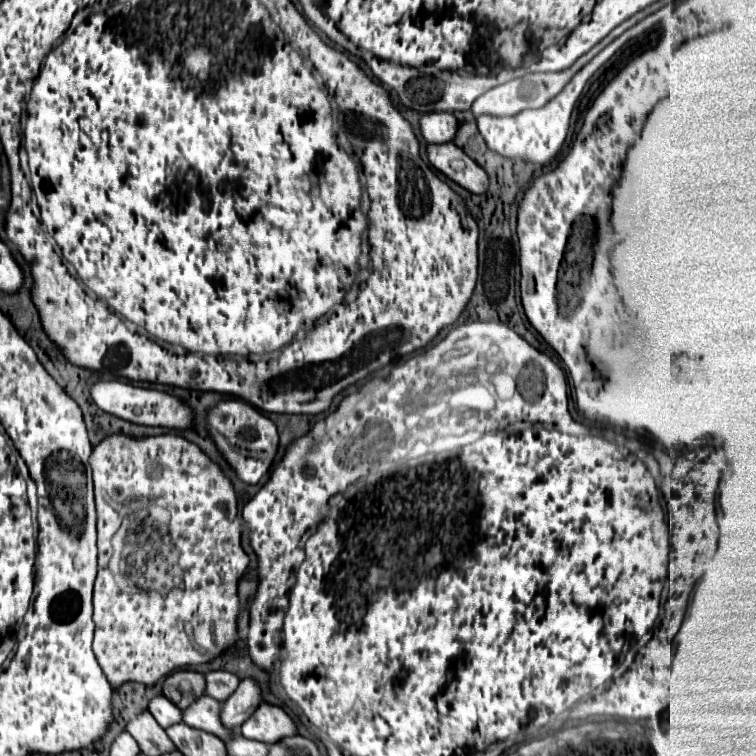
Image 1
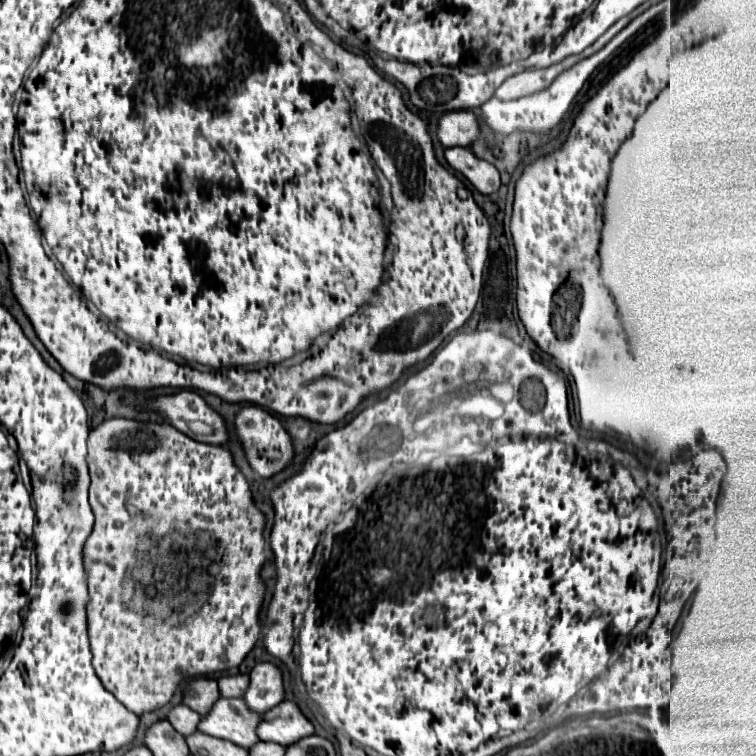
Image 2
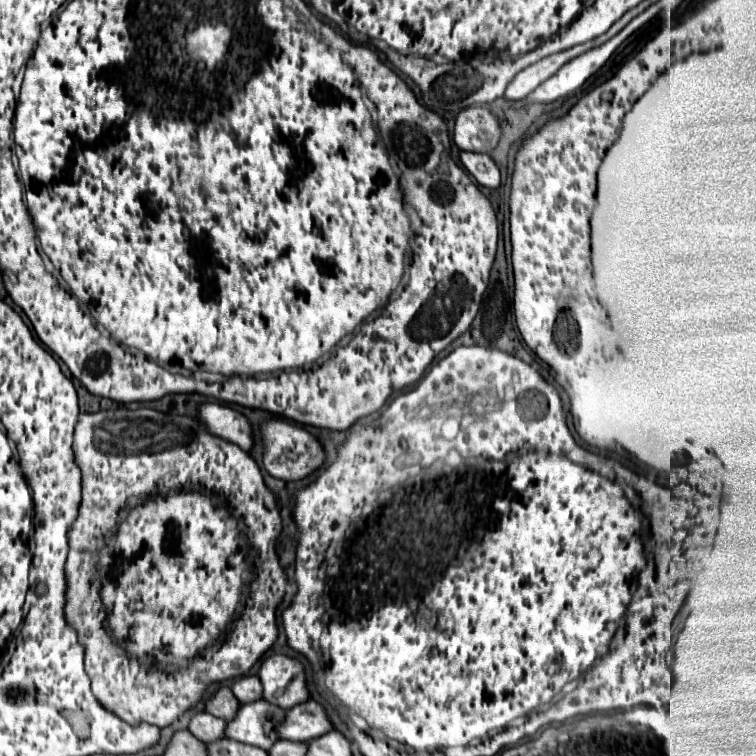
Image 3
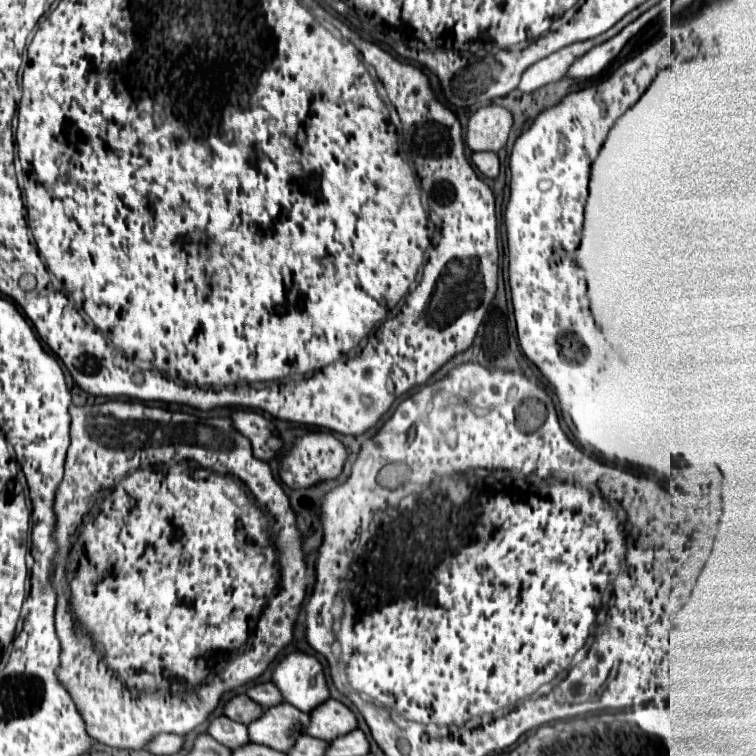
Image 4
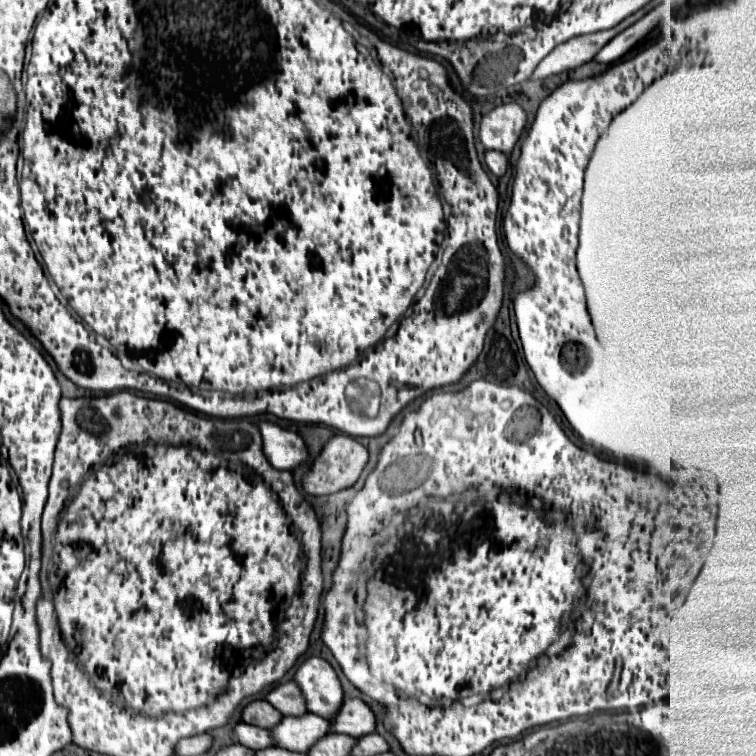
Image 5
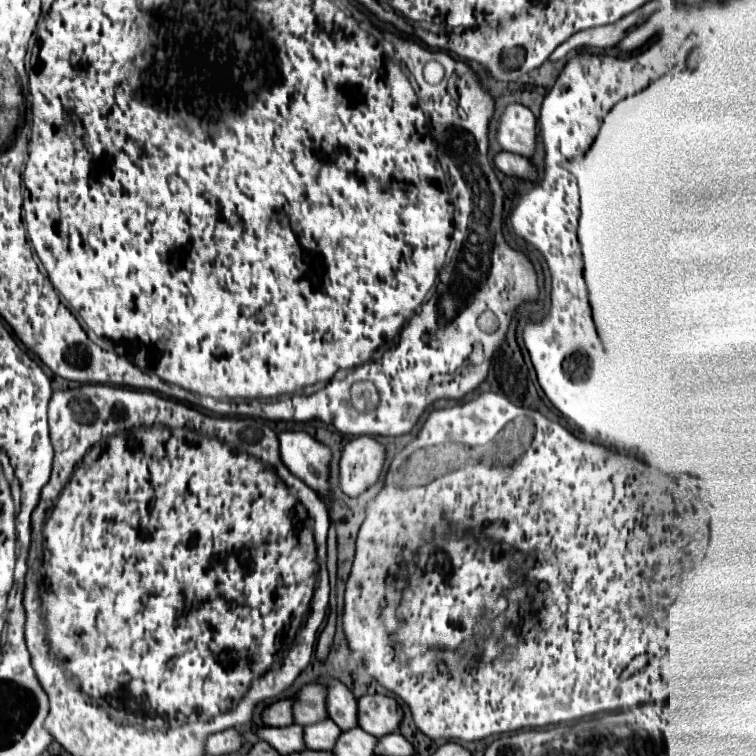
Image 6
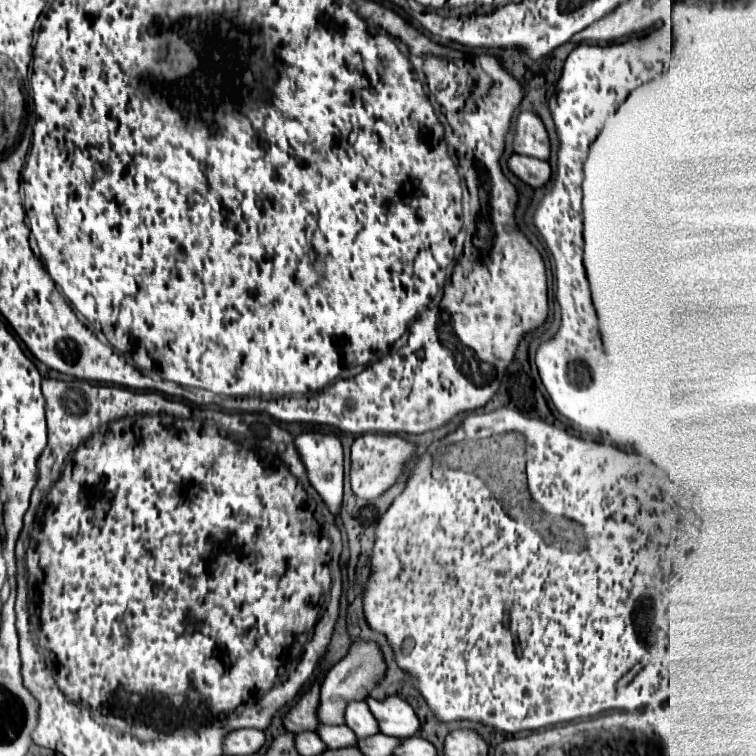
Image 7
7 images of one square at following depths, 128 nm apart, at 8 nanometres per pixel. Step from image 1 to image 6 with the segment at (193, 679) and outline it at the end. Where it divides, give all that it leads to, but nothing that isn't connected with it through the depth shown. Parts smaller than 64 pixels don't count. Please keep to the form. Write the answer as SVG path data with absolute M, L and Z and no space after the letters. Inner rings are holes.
M278 700L262 710L262 722L266 726L290 726L292 724L292 710L288 700Z

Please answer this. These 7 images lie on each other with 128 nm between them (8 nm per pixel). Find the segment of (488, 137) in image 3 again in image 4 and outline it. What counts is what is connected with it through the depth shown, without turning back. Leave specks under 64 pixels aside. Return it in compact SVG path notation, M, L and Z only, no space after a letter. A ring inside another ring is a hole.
M496 104L478 108L466 124L466 146L472 152L498 152L506 146L512 114Z

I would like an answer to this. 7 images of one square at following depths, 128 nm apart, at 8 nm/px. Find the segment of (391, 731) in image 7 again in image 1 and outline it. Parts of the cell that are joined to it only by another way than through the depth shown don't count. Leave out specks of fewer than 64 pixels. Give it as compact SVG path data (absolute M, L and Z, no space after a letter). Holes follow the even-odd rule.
M260 704L254 710L254 714L240 726L240 732L244 738L258 740L264 744L274 744L280 738L294 736L296 726L282 708L270 706L270 704Z

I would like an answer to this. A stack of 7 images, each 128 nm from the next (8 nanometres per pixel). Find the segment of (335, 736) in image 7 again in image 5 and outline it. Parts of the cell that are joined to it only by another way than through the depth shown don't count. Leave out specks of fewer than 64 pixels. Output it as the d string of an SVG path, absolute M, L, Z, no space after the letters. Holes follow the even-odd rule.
M306 712L302 716L282 716L282 720L268 732L274 740L274 746L290 752L306 752L318 738L328 734L328 728L330 722L326 718Z

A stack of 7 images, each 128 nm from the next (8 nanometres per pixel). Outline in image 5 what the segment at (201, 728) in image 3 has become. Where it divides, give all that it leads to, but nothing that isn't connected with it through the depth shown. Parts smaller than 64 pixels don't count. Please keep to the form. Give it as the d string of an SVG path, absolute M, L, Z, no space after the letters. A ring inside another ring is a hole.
M238 722L234 726L232 734L236 736L238 744L242 744L246 748L252 748L252 750L262 750L262 748L272 746L272 740L270 740L268 732L264 728L258 728L258 726L250 726L250 724Z

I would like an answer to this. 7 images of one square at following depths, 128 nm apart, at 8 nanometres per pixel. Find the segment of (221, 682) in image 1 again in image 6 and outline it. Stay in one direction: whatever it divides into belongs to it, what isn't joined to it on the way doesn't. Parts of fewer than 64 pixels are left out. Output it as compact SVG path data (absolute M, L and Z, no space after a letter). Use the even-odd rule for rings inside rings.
M306 684L292 696L294 724L306 726L326 718L326 690L318 684Z

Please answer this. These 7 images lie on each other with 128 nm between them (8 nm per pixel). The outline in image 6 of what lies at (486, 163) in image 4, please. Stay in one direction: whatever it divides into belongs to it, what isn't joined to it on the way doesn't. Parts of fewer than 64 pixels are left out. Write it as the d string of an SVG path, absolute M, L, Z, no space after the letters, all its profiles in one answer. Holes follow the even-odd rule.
M498 152L494 156L494 166L504 172L506 176L518 176L518 178L528 178L528 180L536 180L536 172L530 164L528 158L512 154L512 152Z

